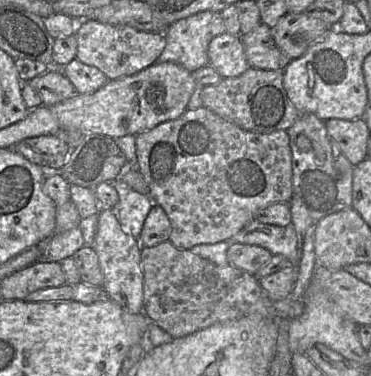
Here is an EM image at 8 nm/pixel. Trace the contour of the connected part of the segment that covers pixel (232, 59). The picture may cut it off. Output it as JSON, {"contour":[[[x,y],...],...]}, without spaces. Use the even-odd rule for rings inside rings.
{"contour":[[[224,32],[212,37],[208,45],[208,65],[222,78],[238,77],[250,68],[239,35]]]}

